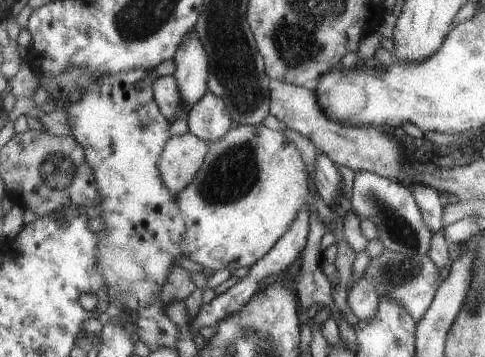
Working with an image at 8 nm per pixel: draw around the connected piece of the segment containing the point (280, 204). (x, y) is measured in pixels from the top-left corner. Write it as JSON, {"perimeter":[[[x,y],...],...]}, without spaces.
{"perimeter":[[[262,124],[231,129],[222,139],[210,142],[210,152],[198,176],[177,195],[176,201],[186,218],[187,232],[182,243],[186,247],[184,254],[214,272],[252,267],[293,226],[310,196],[307,164],[299,146],[289,141],[283,131],[272,130]]]}

